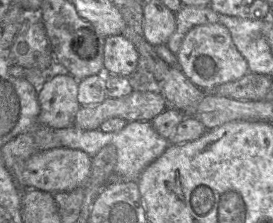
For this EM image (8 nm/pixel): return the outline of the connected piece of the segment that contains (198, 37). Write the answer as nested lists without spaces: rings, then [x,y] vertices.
[[[217,22],[193,27],[184,37],[177,53],[179,67],[191,82],[205,93],[218,85],[239,80],[249,71],[249,65],[235,46],[229,29]]]

